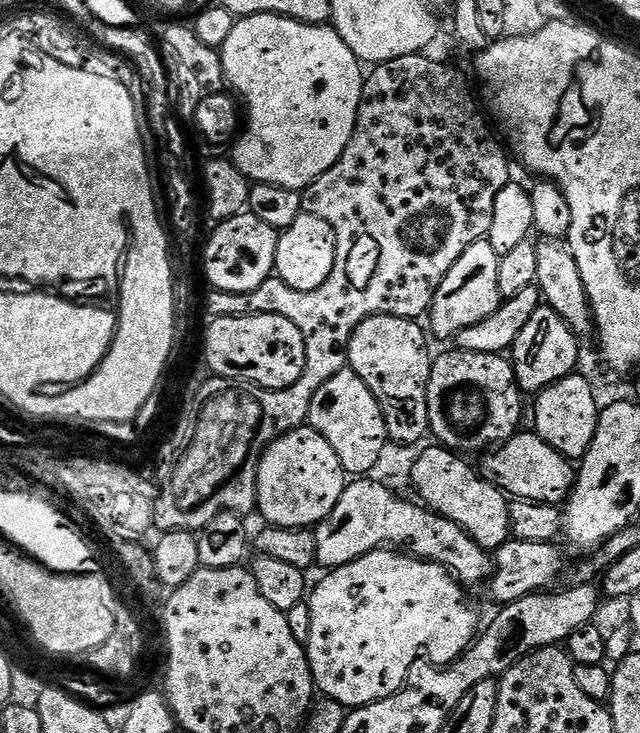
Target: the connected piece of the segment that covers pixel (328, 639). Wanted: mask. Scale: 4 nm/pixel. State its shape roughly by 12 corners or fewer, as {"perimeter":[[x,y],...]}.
{"perimeter":[[382,547],[306,600],[313,685],[345,710],[478,635],[441,564]]}

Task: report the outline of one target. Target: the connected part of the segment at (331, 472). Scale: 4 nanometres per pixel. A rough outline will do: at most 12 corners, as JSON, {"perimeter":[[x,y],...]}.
{"perimeter":[[293,428],[264,450],[257,504],[315,529],[346,483],[330,442]]}

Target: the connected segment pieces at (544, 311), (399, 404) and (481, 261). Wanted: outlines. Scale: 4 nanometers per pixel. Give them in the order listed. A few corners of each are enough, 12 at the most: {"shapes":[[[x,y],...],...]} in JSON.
{"shapes":[[[539,308],[510,349],[521,393],[573,375],[581,341]],[[404,316],[354,330],[347,367],[374,394],[389,441],[429,435],[433,353]],[[475,240],[432,299],[430,332],[451,341],[500,309],[499,254]]]}

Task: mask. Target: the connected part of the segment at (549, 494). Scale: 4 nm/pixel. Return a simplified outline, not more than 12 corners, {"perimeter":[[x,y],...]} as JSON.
{"perimeter":[[532,430],[481,460],[509,497],[560,506],[576,487],[573,461]]}

